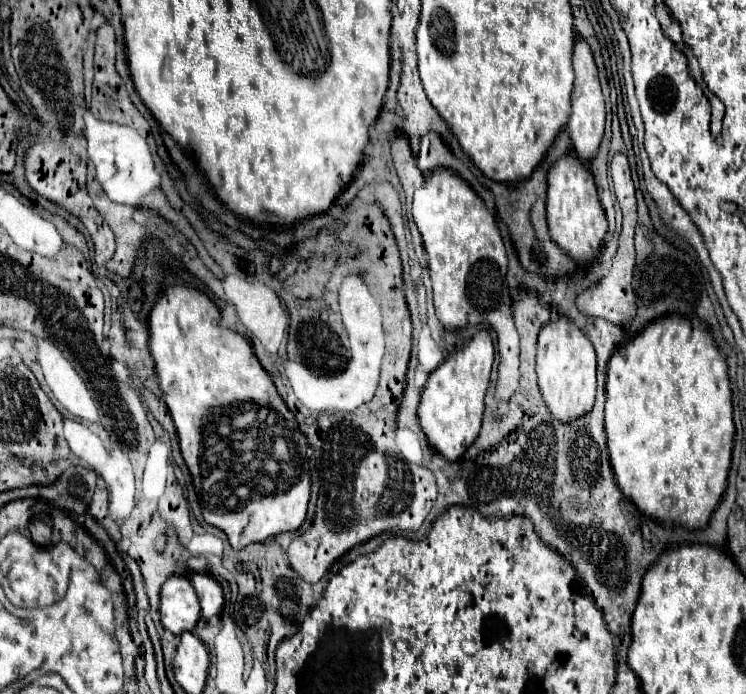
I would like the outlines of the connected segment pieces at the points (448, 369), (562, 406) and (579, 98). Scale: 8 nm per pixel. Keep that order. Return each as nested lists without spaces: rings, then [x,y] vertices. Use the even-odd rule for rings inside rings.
[[[488,331],[476,333],[460,351],[450,355],[426,381],[418,405],[418,423],[428,445],[448,461],[458,461],[474,443],[482,425],[484,395],[494,363],[494,341]]]
[[[562,315],[550,321],[538,335],[536,377],[546,409],[560,423],[572,423],[592,411],[596,395],[596,351],[590,339]]]
[[[578,37],[574,43],[572,63],[574,63],[576,81],[574,81],[574,89],[572,89],[572,115],[570,115],[566,131],[572,139],[574,151],[580,157],[580,161],[590,163],[594,159],[594,155],[598,153],[598,147],[600,147],[600,141],[604,135],[606,109],[604,109],[604,97],[602,97],[602,89],[600,89],[600,81],[598,81],[598,69],[596,69],[594,57],[592,57],[592,51],[582,37]]]

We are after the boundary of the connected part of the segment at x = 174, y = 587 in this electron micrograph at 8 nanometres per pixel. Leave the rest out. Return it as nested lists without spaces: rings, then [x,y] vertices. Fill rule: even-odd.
[[[172,575],[160,589],[160,621],[174,635],[192,631],[200,619],[200,603],[186,575]]]

